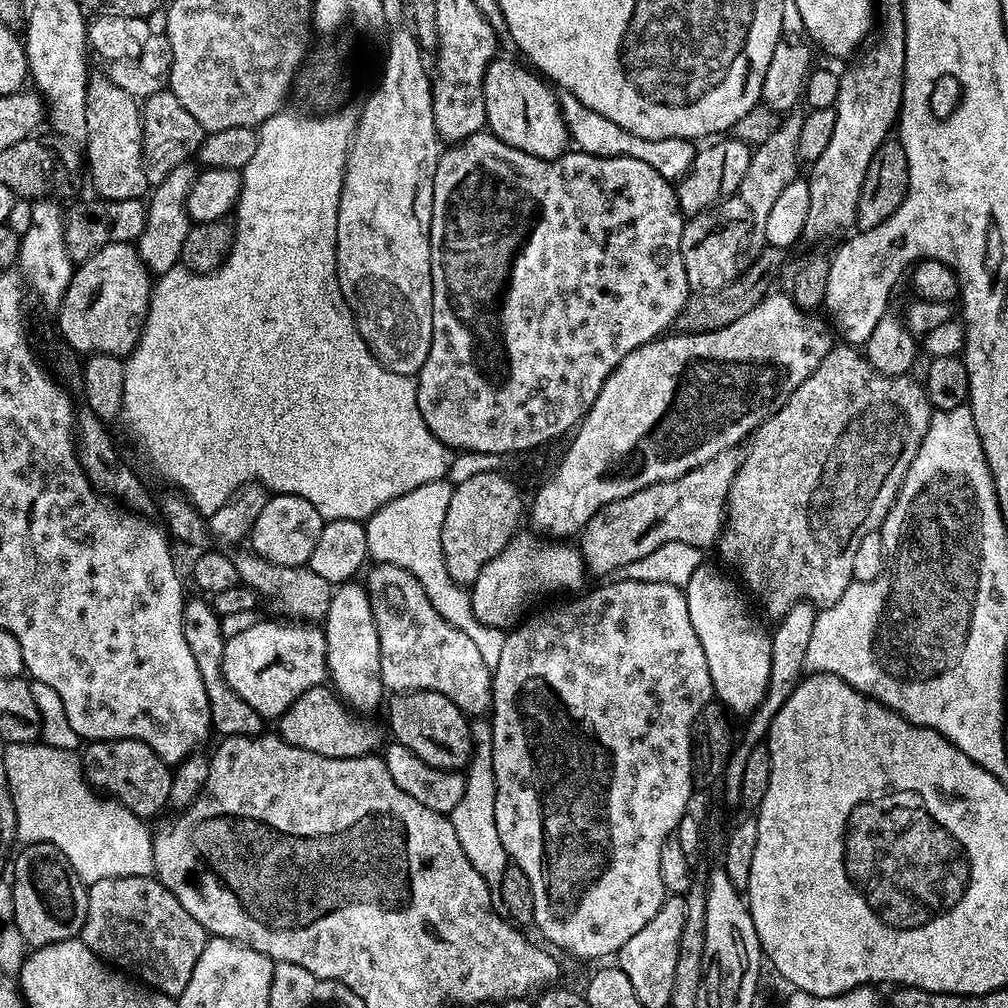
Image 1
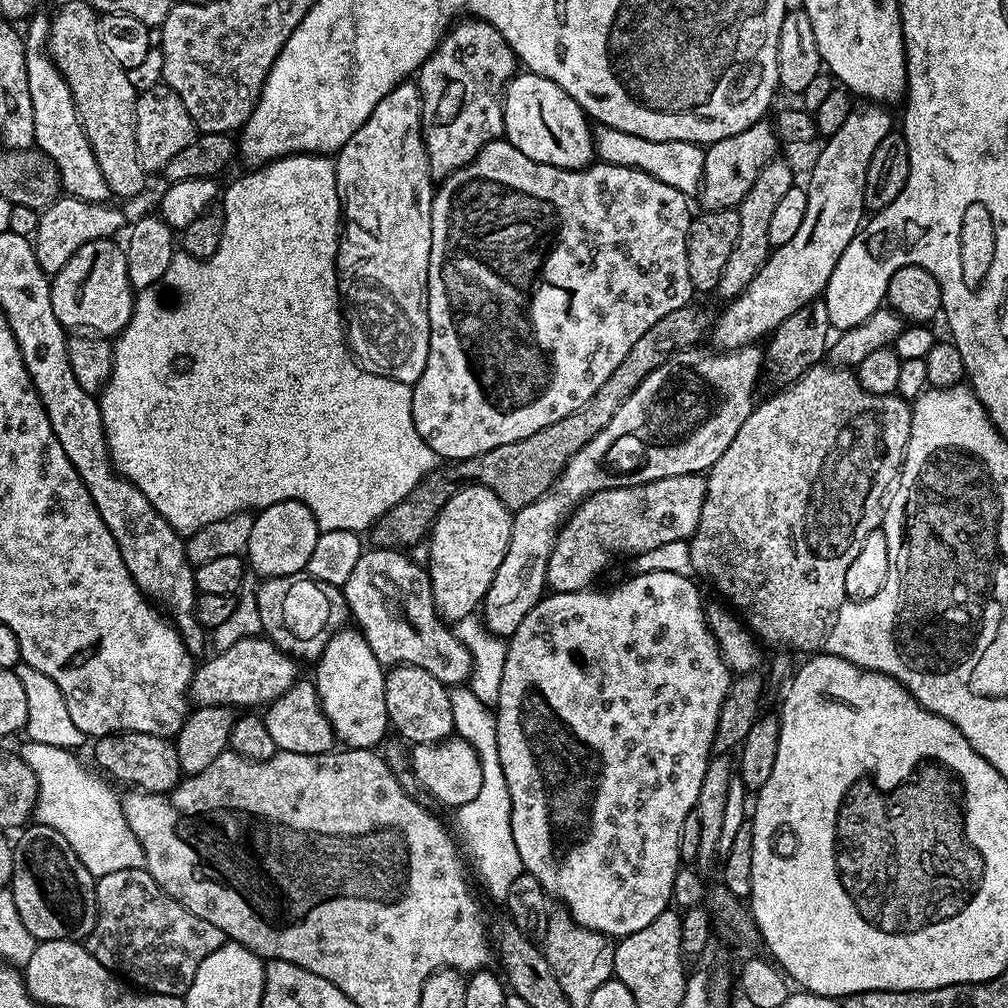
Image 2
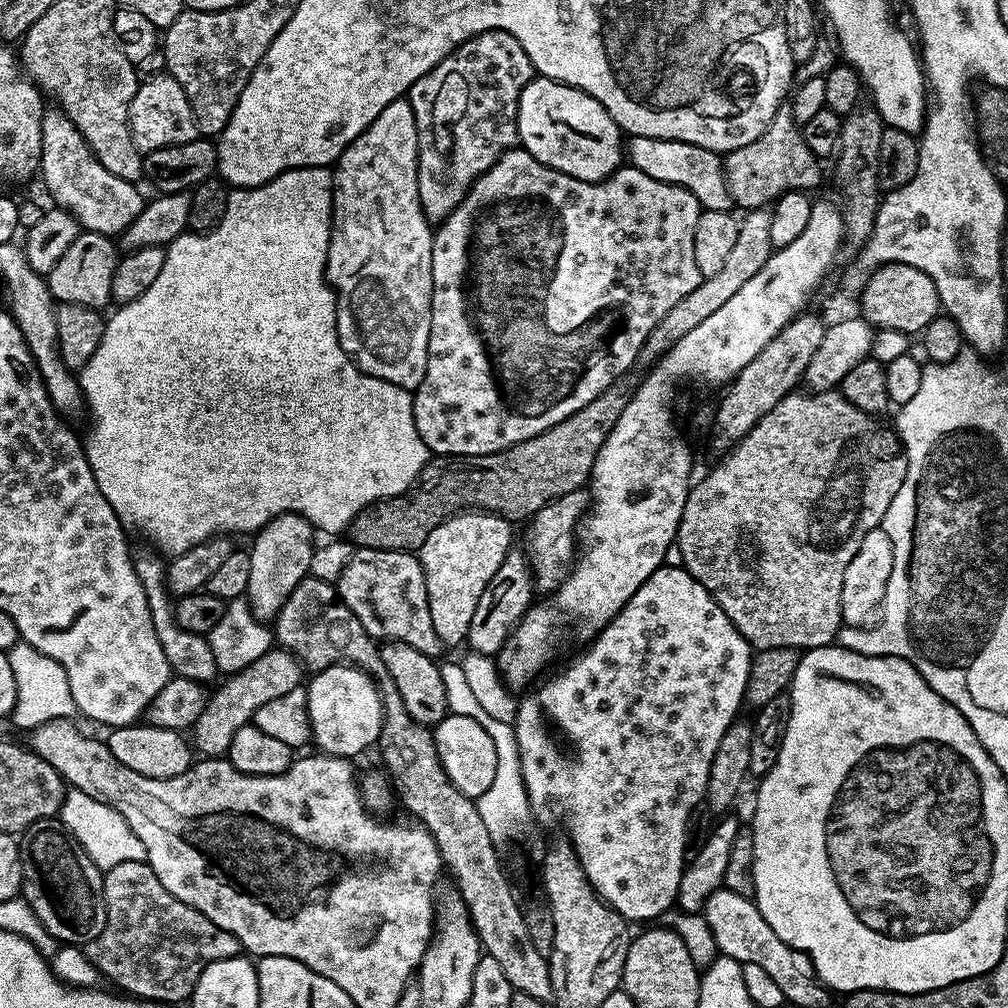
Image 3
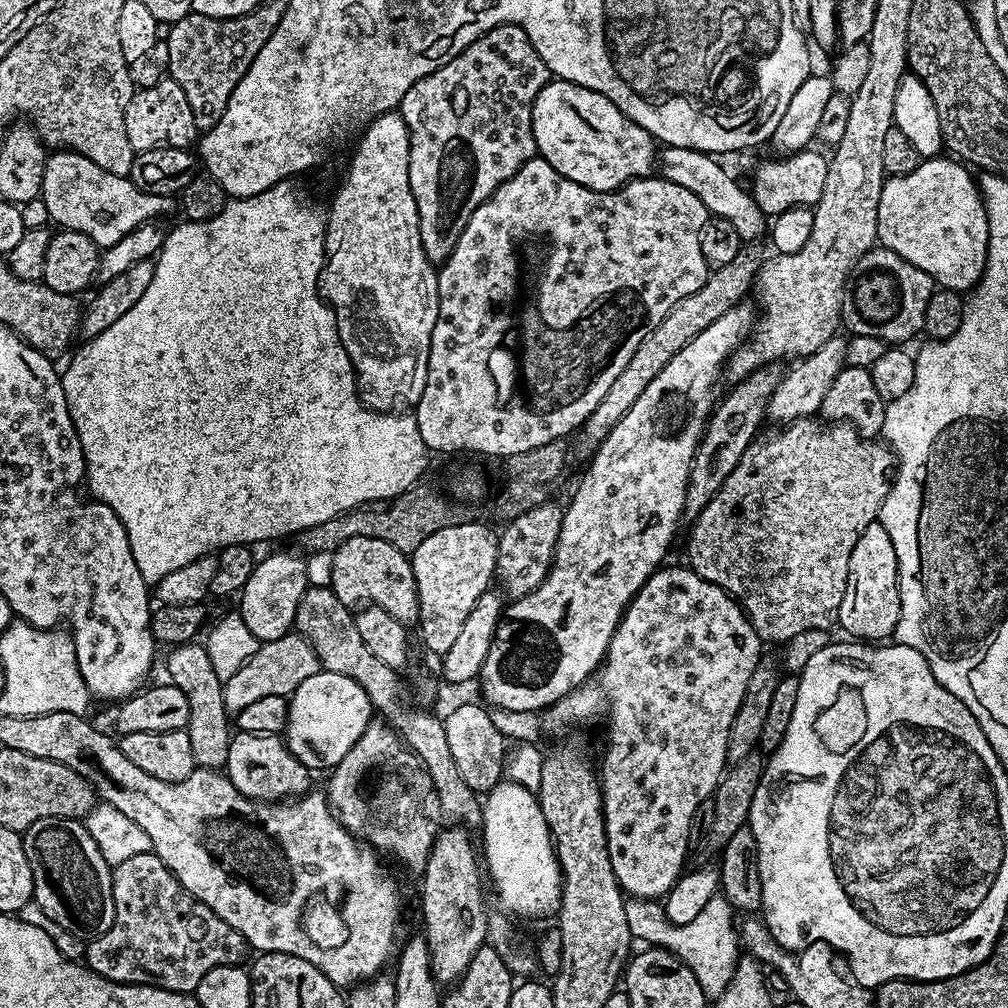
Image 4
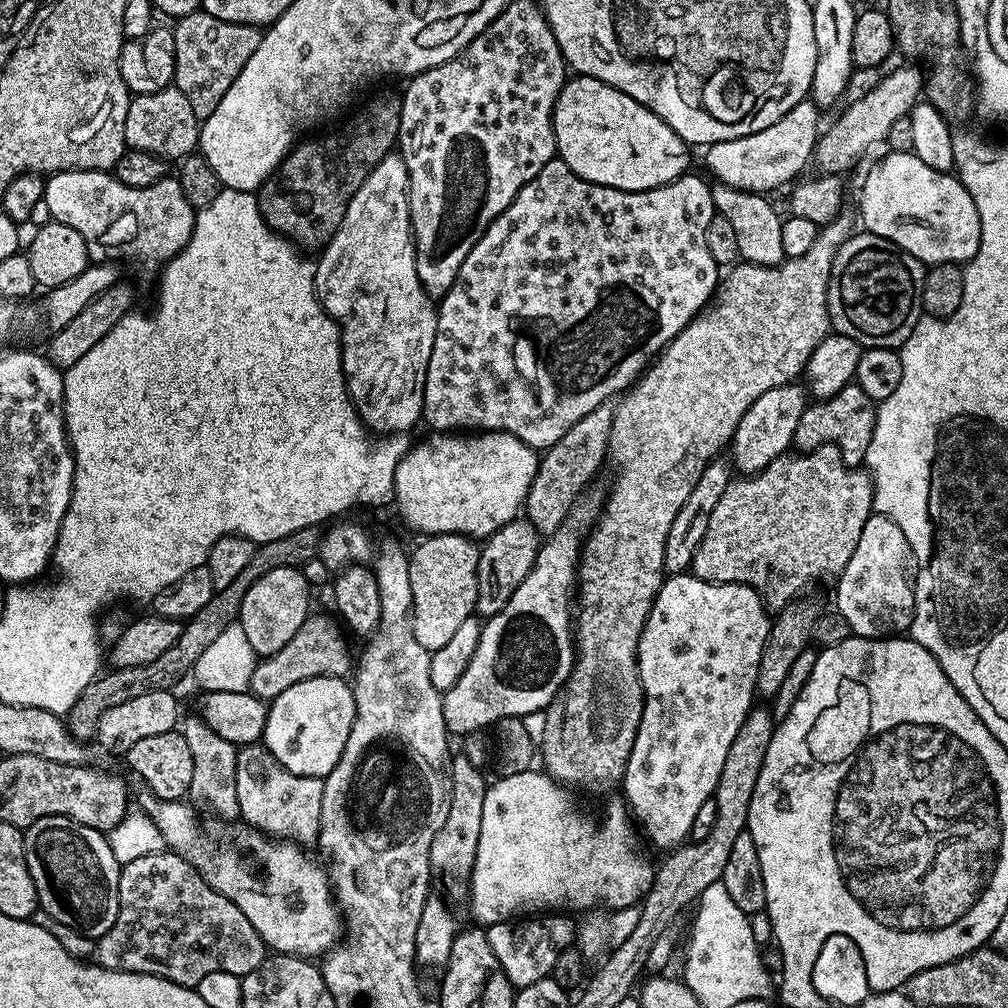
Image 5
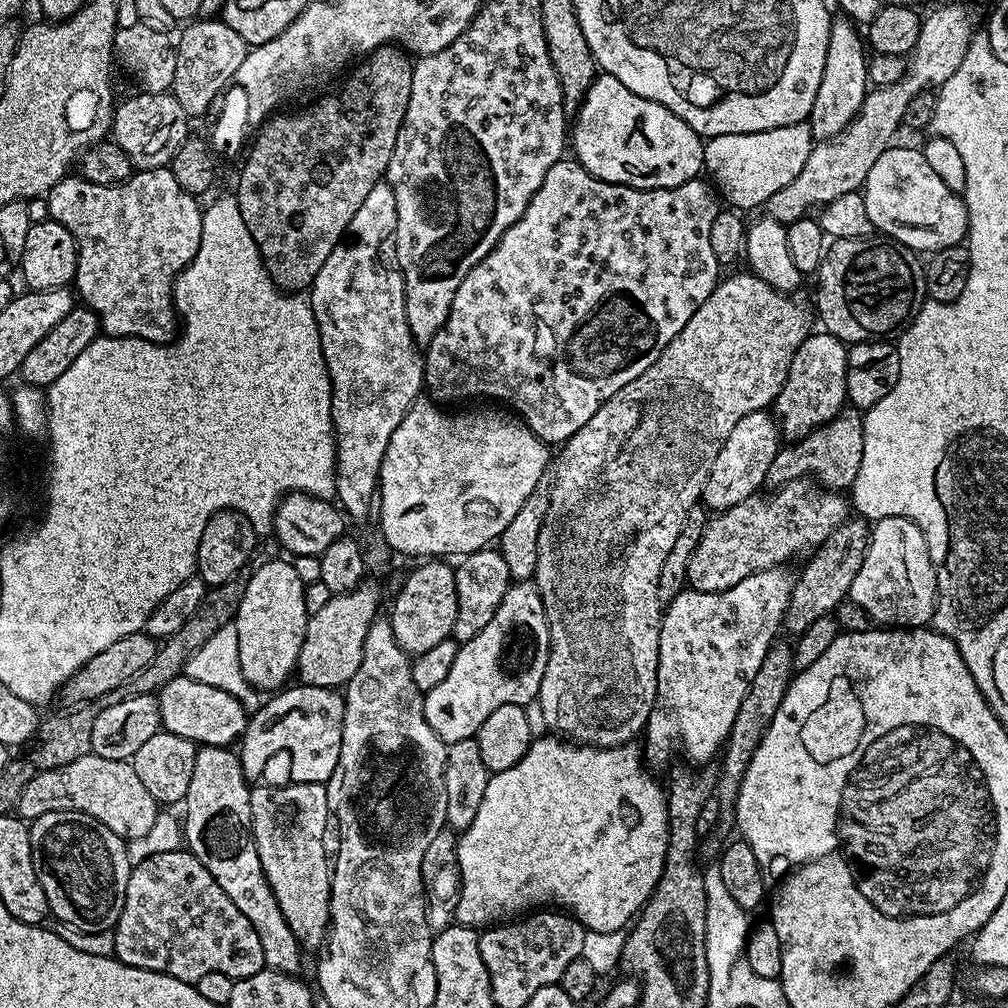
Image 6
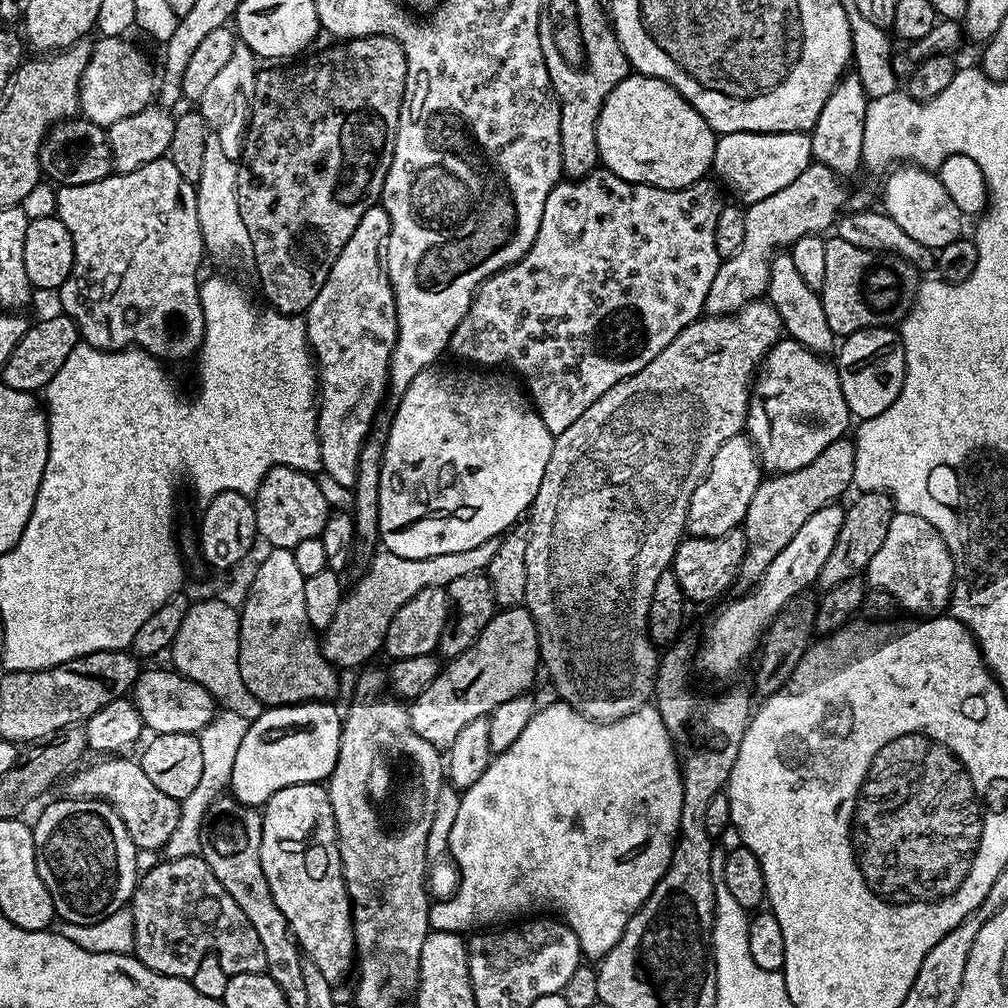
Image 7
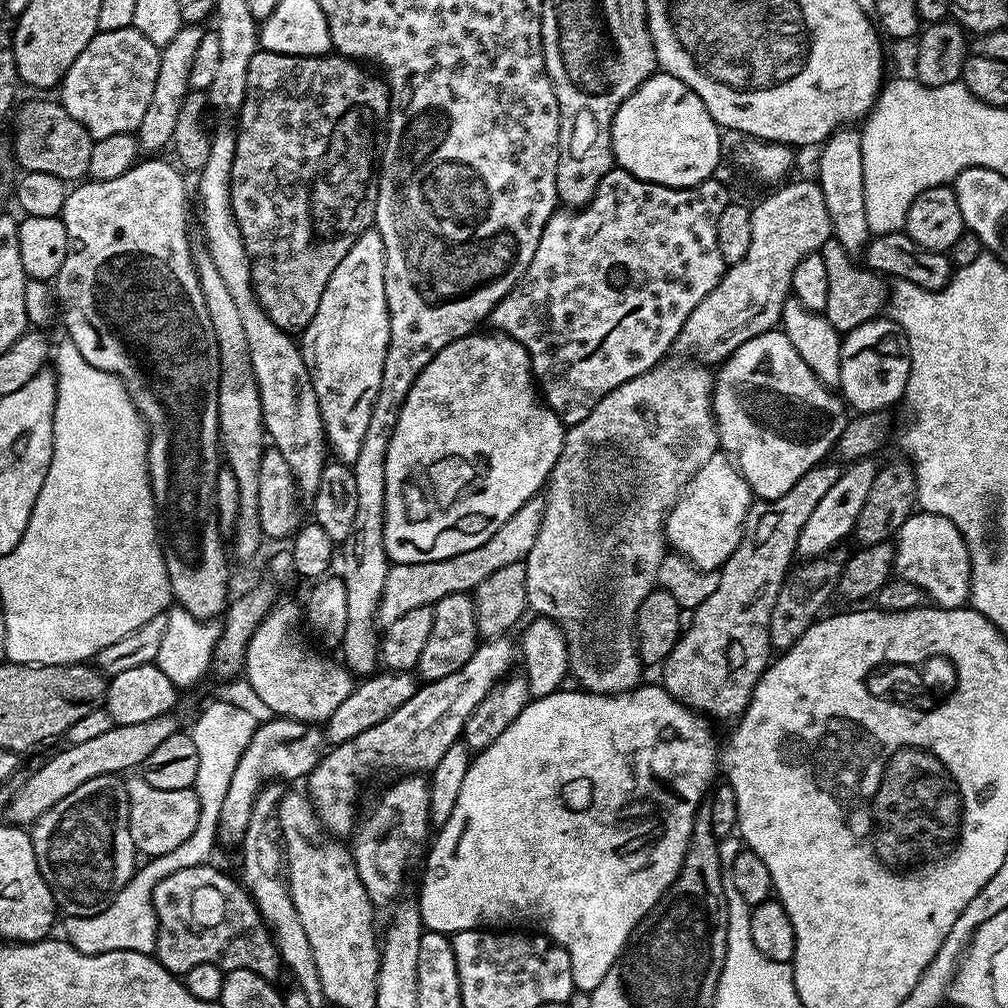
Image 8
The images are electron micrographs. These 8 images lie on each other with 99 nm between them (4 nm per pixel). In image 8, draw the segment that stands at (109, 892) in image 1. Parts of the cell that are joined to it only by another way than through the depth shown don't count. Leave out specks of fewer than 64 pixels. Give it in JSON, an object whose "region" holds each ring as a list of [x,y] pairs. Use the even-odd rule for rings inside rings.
{"region":[[[211,863],[202,866],[190,866],[186,870],[177,870],[170,878],[162,878],[154,886],[154,914],[156,915],[156,961],[173,974],[183,974],[199,964],[213,964],[224,972],[230,970],[250,970],[262,978],[276,982],[282,973],[280,952],[276,941],[260,911],[256,908],[247,889],[239,879],[231,880],[224,872],[212,868]]]}

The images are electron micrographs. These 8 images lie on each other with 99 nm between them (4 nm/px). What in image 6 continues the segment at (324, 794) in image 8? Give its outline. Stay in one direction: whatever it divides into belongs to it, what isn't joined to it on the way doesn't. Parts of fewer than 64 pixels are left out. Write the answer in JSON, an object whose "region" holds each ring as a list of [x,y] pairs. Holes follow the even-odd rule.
{"region":[[[532,582],[513,583],[494,618],[474,638],[457,647],[450,674],[434,690],[424,693],[430,730],[447,745],[471,740],[482,722],[504,703],[530,705],[540,695],[549,654],[550,630],[540,591]]]}

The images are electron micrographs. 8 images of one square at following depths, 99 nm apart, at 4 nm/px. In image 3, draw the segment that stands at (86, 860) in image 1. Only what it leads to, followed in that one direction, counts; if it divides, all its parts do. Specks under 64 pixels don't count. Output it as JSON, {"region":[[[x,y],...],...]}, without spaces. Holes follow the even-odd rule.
{"region":[[[75,790],[69,791],[64,797],[64,805],[60,807],[58,820],[68,835],[79,842],[82,850],[90,854],[90,858],[102,870],[118,866],[121,862],[146,861],[146,846],[142,846],[142,838],[138,838],[138,834],[130,830],[126,818],[122,818],[118,810],[86,794]]]}

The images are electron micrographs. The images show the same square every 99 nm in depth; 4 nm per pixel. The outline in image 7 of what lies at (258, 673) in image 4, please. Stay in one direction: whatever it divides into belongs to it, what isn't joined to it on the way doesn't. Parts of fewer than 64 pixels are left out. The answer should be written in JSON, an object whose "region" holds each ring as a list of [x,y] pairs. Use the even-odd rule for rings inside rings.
{"region":[[[494,539],[470,550],[458,550],[458,554],[434,554],[434,558],[398,558],[393,552],[377,551],[367,563],[368,573],[357,582],[356,589],[353,592],[351,589],[340,601],[334,622],[330,622],[323,633],[324,657],[340,670],[364,666],[359,664],[366,663],[376,651],[383,649],[386,630],[394,614],[398,614],[414,594],[427,588],[447,589],[448,584],[458,578],[481,575],[499,549],[500,540]]]}

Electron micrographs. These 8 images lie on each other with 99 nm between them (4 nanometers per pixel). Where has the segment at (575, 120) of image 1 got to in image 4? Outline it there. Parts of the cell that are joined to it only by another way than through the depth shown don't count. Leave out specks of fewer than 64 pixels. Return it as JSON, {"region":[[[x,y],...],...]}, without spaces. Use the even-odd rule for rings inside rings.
{"region":[[[665,147],[658,156],[658,172],[661,177],[678,186],[686,186],[690,194],[698,194],[702,206],[706,206],[709,214],[718,218],[726,218],[726,222],[734,225],[734,230],[746,242],[759,241],[759,236],[766,232],[764,211],[756,205],[751,191],[744,188],[719,164],[715,155],[699,152],[693,148]],[[660,168],[660,169],[659,169]],[[765,223],[765,224],[764,224]]]}

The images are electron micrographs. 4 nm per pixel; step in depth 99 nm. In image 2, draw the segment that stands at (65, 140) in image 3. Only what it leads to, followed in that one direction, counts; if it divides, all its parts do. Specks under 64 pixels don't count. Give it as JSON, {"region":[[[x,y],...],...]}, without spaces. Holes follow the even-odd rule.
{"region":[[[33,15],[27,21],[28,32],[26,31],[24,41],[26,76],[30,82],[30,100],[34,106],[35,147],[46,153],[56,164],[60,187],[67,195],[103,204],[110,196],[108,183],[98,166],[98,158],[86,138],[84,128],[80,125],[80,115],[76,112],[71,86],[51,58],[48,49],[49,17],[40,15]]]}

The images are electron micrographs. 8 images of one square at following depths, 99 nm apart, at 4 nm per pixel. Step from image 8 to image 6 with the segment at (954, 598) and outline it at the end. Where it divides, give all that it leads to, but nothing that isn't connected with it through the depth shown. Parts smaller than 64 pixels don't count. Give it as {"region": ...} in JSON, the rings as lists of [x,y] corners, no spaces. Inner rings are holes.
{"region":[[[882,516],[871,525],[868,549],[862,558],[862,567],[854,574],[854,582],[848,591],[852,600],[877,625],[902,628],[922,628],[931,625],[932,615],[936,612],[936,571],[930,562],[930,550],[922,530],[905,516]]]}

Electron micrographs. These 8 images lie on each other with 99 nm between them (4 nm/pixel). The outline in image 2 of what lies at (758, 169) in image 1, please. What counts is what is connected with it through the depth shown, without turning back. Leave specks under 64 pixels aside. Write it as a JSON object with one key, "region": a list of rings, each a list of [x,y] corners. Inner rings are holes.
{"region":[[[773,158],[764,165],[764,169],[758,174],[754,186],[750,188],[750,194],[742,198],[738,206],[740,214],[738,222],[738,242],[734,242],[734,250],[730,250],[730,258],[726,258],[724,277],[720,285],[714,289],[715,295],[720,295],[724,302],[731,302],[741,296],[750,286],[750,282],[762,270],[762,266],[772,255],[772,243],[770,242],[770,217],[774,215],[774,209],[779,200],[786,195],[786,190],[794,187],[792,180],[792,168],[781,158]]]}

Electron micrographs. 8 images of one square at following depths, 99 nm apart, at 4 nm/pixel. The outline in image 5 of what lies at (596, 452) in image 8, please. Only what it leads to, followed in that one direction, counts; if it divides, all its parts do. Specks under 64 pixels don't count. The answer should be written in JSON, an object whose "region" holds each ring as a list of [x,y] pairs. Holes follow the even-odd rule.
{"region":[[[841,214],[831,220],[829,224],[823,225],[817,231],[814,246],[806,250],[806,254],[786,258],[781,264],[775,264],[767,268],[761,264],[749,264],[740,262],[731,269],[728,277],[723,277],[718,291],[714,296],[714,303],[707,309],[706,314],[701,314],[695,320],[691,320],[678,335],[676,335],[668,347],[655,359],[655,362],[639,377],[636,383],[627,389],[619,397],[620,405],[615,405],[612,414],[612,425],[610,426],[610,436],[608,438],[607,459],[612,460],[616,467],[616,477],[612,480],[612,493],[608,496],[608,501],[604,504],[604,513],[599,513],[594,527],[587,533],[583,541],[580,558],[578,561],[578,600],[580,596],[580,609],[577,607],[574,612],[574,663],[572,672],[568,675],[568,681],[560,688],[554,699],[549,702],[544,709],[546,714],[546,731],[542,733],[542,742],[538,746],[539,755],[544,755],[543,771],[547,772],[557,784],[567,786],[569,789],[575,788],[604,788],[607,784],[612,784],[621,779],[624,774],[624,767],[630,756],[632,743],[637,734],[638,722],[644,709],[644,691],[640,685],[640,675],[636,669],[636,646],[640,641],[640,635],[644,629],[644,623],[650,610],[654,598],[658,594],[660,585],[666,579],[664,571],[664,547],[666,546],[666,534],[670,534],[670,522],[678,518],[678,510],[682,510],[682,502],[694,490],[698,478],[702,478],[702,470],[706,470],[709,460],[717,459],[719,452],[729,445],[733,434],[736,432],[738,422],[742,414],[755,400],[762,398],[766,390],[774,390],[783,384],[793,383],[797,379],[796,375],[805,371],[808,359],[814,354],[814,350],[830,334],[828,323],[828,283],[830,282],[830,270],[834,266],[834,254],[844,242],[854,234],[852,220],[847,214]]]}

